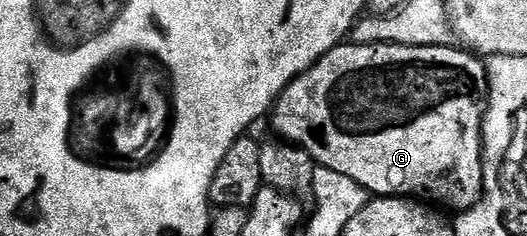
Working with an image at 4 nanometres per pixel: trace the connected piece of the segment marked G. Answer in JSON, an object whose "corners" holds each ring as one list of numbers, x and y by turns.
{"corners":[[343,42,318,59,307,72,300,74,274,101,272,117,274,128,281,139,297,144,314,160,315,165,336,170,348,180,356,182,367,193,379,196,421,198,435,205,443,204,454,214,461,214,474,207,482,196,482,119,486,116,490,82,488,68,477,55,455,46,415,46,412,44,351,44]]}

